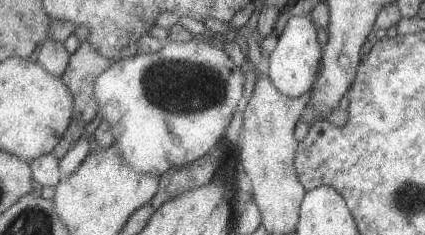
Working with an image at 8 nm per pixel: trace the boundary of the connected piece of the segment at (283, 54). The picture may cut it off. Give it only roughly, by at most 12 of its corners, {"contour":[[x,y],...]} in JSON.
{"contour":[[291,16],[270,54],[273,85],[312,91],[322,47],[312,16]]}

